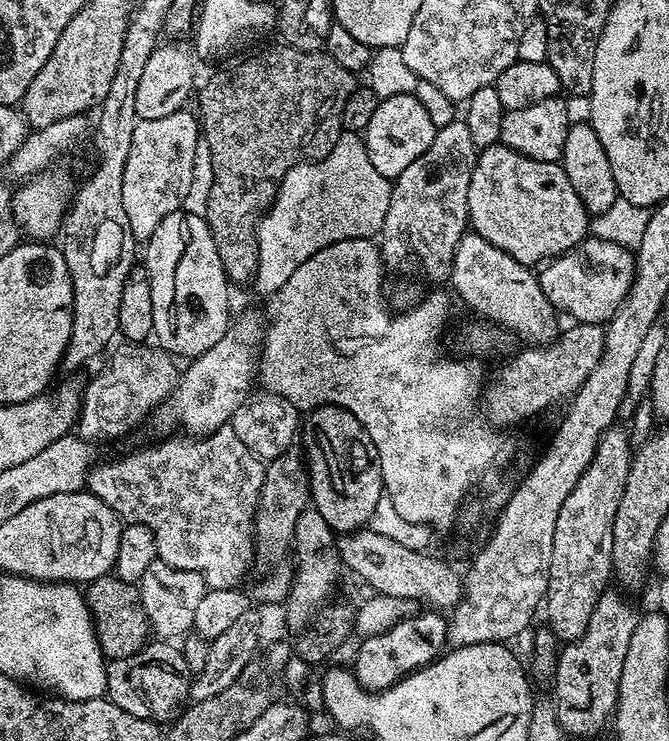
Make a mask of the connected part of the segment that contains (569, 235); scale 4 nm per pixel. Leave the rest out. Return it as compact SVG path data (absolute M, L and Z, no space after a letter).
M499 142L492 148L483 149L476 157L474 174L470 174L468 223L471 231L486 238L486 242L527 266L540 266L563 256L571 248L578 247L590 232L590 215L560 162L551 164L526 158Z

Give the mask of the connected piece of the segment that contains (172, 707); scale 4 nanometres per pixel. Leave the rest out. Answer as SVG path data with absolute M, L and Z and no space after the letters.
M152 640L128 659L109 661L107 699L119 709L143 720L166 724L177 718L182 706L191 697L192 673L181 649L166 640Z

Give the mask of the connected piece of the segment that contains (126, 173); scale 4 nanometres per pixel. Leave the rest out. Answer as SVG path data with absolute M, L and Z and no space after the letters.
M181 110L150 121L137 119L134 138L130 138L130 154L126 154L126 170L122 170L122 206L137 242L146 242L166 214L184 207L190 178L194 178L194 154L202 139L201 125L193 116L188 110Z

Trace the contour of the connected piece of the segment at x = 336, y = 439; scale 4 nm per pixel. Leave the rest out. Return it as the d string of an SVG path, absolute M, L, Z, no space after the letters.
M324 404L307 413L302 424L302 440L303 436L304 448L308 451L306 464L314 473L310 484L311 503L318 514L326 518L333 532L357 532L371 521L384 492L378 450L374 450L370 434L366 434L362 422L358 422L354 414L333 404Z

